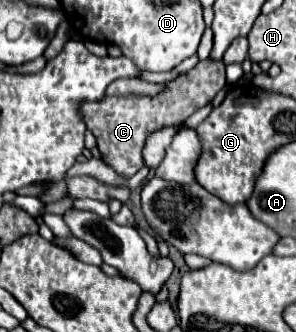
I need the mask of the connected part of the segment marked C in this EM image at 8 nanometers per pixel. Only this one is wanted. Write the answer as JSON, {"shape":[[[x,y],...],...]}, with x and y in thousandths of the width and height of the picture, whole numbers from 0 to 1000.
{"shape":[[[682,181],[628,229],[574,241],[534,289],[351,289],[331,307],[277,313],[277,349],[291,386],[324,410],[338,476],[412,536],[446,536],[480,506],[480,440],[507,398],[622,367],[655,331],[709,313],[716,295],[764,259],[757,187],[750,181]]]}

